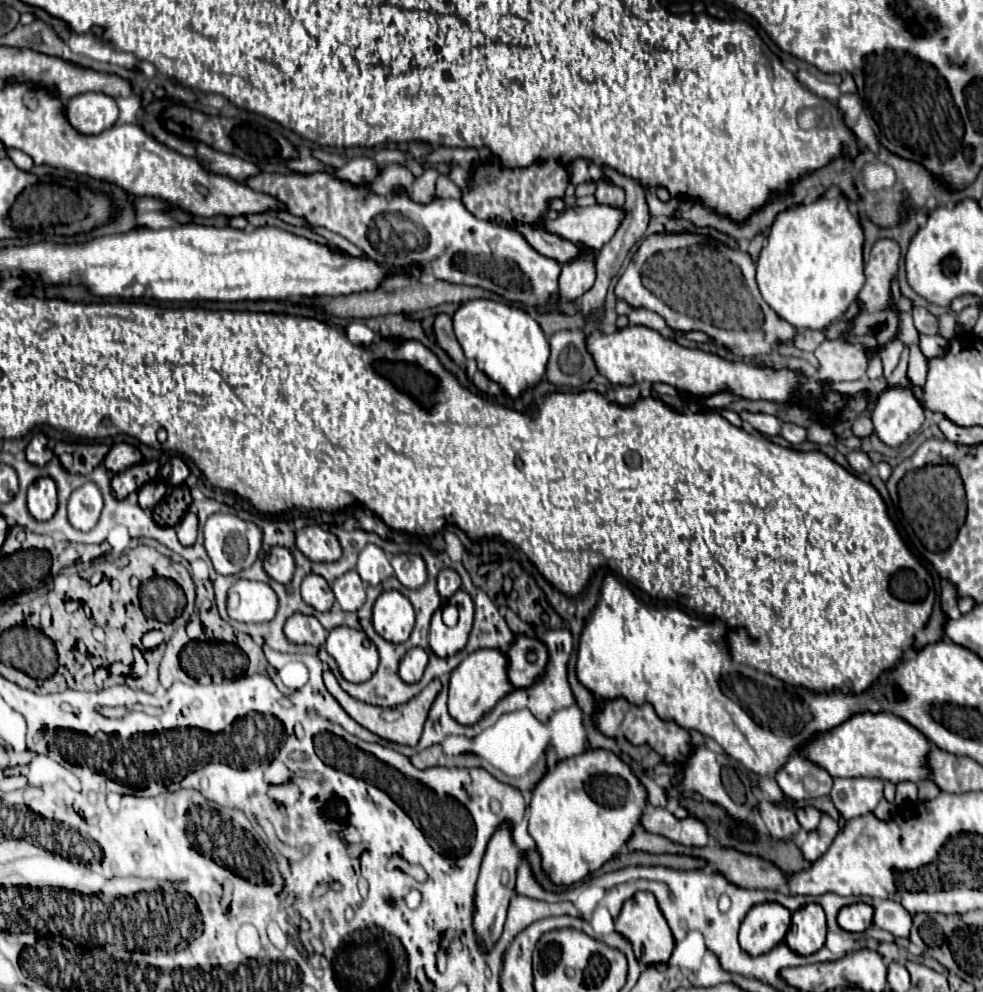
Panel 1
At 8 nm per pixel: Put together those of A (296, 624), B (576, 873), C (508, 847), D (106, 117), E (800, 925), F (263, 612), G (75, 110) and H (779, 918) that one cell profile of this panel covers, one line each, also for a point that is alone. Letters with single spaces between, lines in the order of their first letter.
A
B
C
D G
E
F
H

